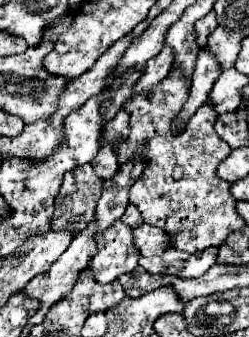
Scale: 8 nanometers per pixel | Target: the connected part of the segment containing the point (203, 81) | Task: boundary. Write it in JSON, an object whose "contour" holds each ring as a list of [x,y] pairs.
{"contour":[[[202,48],[198,52],[194,74],[192,74],[190,98],[186,100],[178,118],[172,120],[172,132],[174,134],[178,134],[178,126],[182,122],[186,122],[188,118],[192,118],[192,114],[208,100],[208,90],[212,90],[212,82],[216,82],[216,78],[220,74],[222,74],[222,70],[220,70],[220,64],[216,62],[216,56],[208,48]]]}

